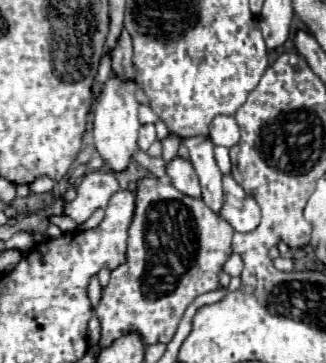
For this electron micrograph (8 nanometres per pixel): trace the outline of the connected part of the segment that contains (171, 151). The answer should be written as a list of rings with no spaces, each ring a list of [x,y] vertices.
[[[170,134],[170,136],[166,136],[166,138],[162,140],[162,148],[164,148],[162,158],[164,158],[166,162],[170,162],[172,158],[176,158],[180,142],[182,142],[182,138],[180,138],[180,136],[176,136],[176,134]]]

